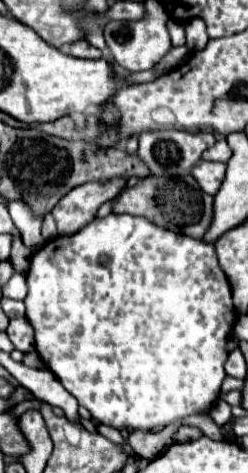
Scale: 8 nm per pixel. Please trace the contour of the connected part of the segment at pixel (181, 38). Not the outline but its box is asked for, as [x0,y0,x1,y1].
[168,19,186,45]

